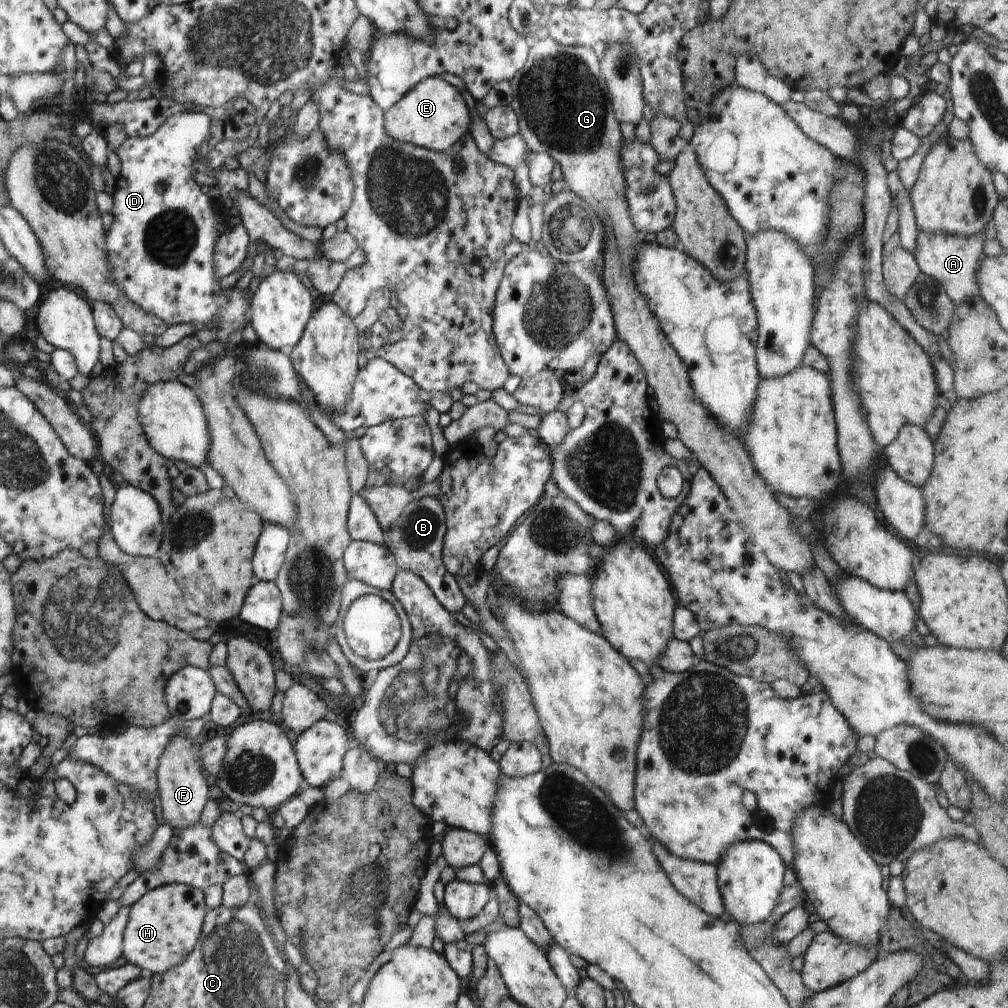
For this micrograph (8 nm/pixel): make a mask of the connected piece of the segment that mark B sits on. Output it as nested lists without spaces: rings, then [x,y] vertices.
[[[424,496],[410,501],[396,519],[396,522],[385,532],[385,545],[392,551],[399,569],[414,571],[429,585],[434,596],[450,614],[460,612],[468,602],[461,594],[457,578],[446,570],[442,549],[447,524],[441,502],[436,497]]]

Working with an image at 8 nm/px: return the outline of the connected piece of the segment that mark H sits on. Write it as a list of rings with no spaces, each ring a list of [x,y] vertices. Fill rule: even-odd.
[[[170,883],[148,889],[131,906],[129,921],[123,932],[124,958],[152,975],[178,966],[194,950],[207,909],[205,893],[199,888],[184,883]]]

